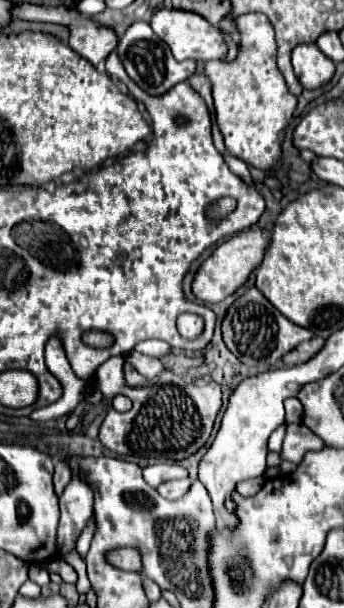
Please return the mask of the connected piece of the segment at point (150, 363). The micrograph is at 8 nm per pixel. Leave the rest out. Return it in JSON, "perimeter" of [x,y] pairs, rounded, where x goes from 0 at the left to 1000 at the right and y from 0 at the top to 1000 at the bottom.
{"perimeter":[[[381,577],[381,581],[363,587],[363,594],[375,594],[375,597],[381,597],[416,620],[427,620],[427,623],[456,620],[456,617],[474,610],[474,600],[468,600],[462,590],[410,584],[410,581],[398,581],[398,577]]]}

